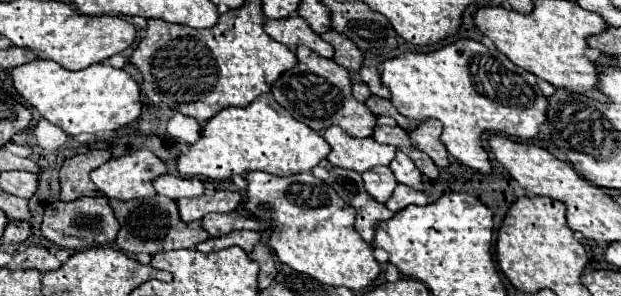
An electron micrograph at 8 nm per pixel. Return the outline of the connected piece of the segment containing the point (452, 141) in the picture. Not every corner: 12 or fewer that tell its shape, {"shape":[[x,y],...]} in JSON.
{"shape":[[482,42],[380,64],[392,106],[442,122],[458,162],[490,172],[482,132],[534,138],[536,76]]}

